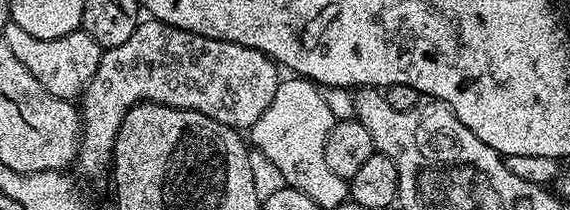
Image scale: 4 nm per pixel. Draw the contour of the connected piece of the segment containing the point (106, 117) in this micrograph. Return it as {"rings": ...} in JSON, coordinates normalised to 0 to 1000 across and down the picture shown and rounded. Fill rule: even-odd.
{"rings":[[[244,100],[242,129],[232,152],[232,171],[225,171],[225,190],[218,190],[218,210],[181,233],[168,362],[161,362],[140,452],[144,648],[137,662],[133,795],[137,790],[140,824],[153,829],[158,848],[195,805],[211,590],[221,538],[246,486],[272,486],[311,524],[351,533],[386,590],[405,600],[409,619],[432,629],[449,590],[449,571],[456,571],[456,552],[463,552],[470,495],[477,495],[477,457],[484,457],[489,386],[488,300],[449,229],[318,143],[293,105]]]}

